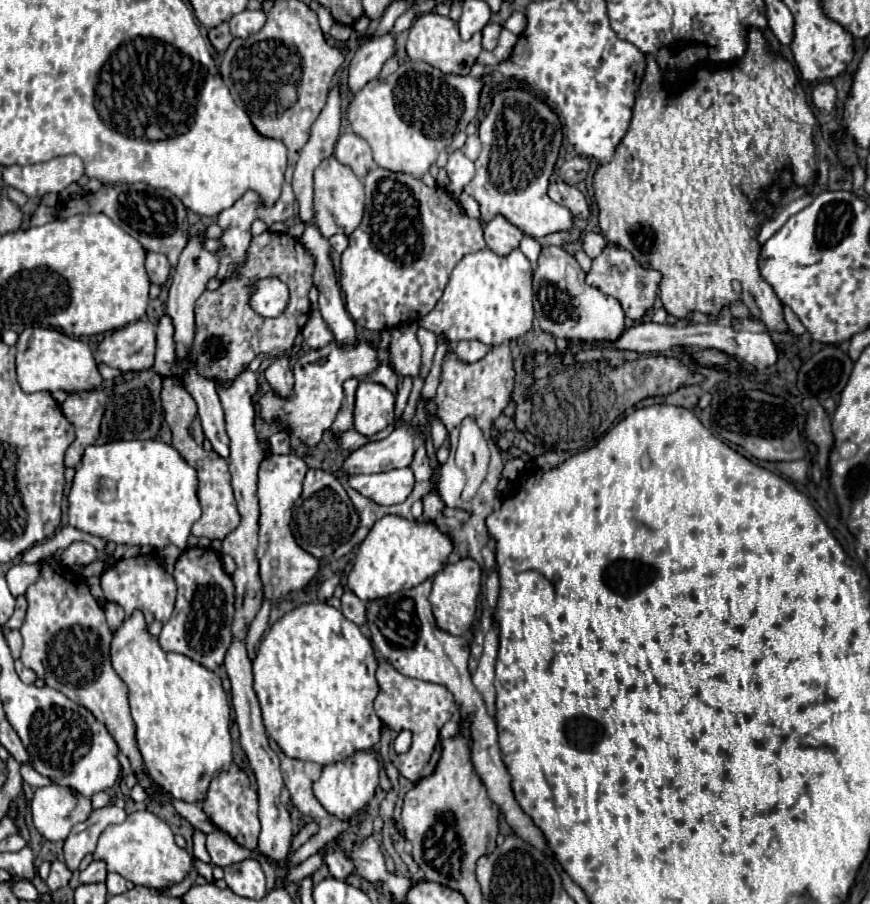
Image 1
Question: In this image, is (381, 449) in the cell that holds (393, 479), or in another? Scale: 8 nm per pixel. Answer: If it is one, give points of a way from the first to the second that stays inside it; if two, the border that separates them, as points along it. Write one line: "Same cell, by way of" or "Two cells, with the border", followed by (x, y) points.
Two cells, with the border (348, 478), (360, 474), (377, 474), (378, 472), (387, 472), (388, 470), (410, 467)

